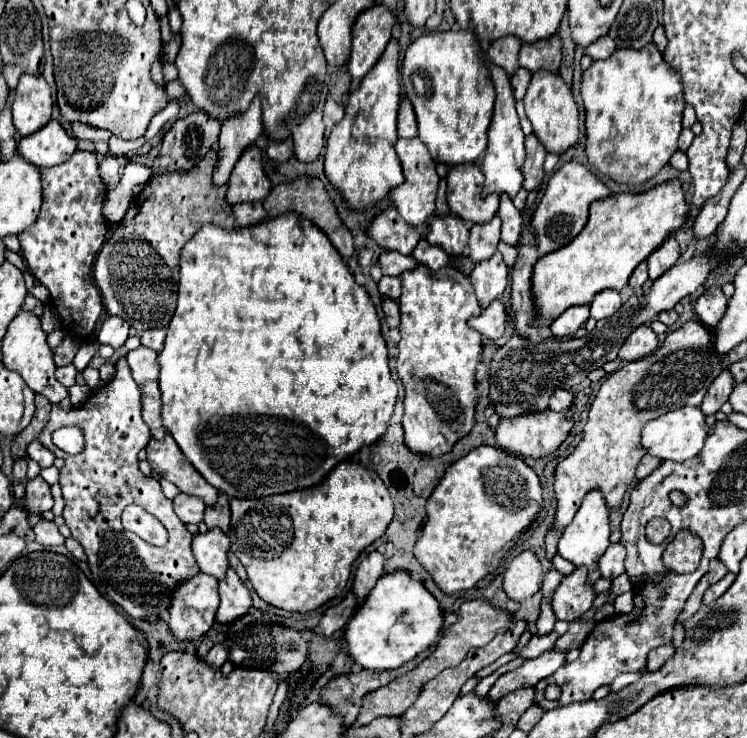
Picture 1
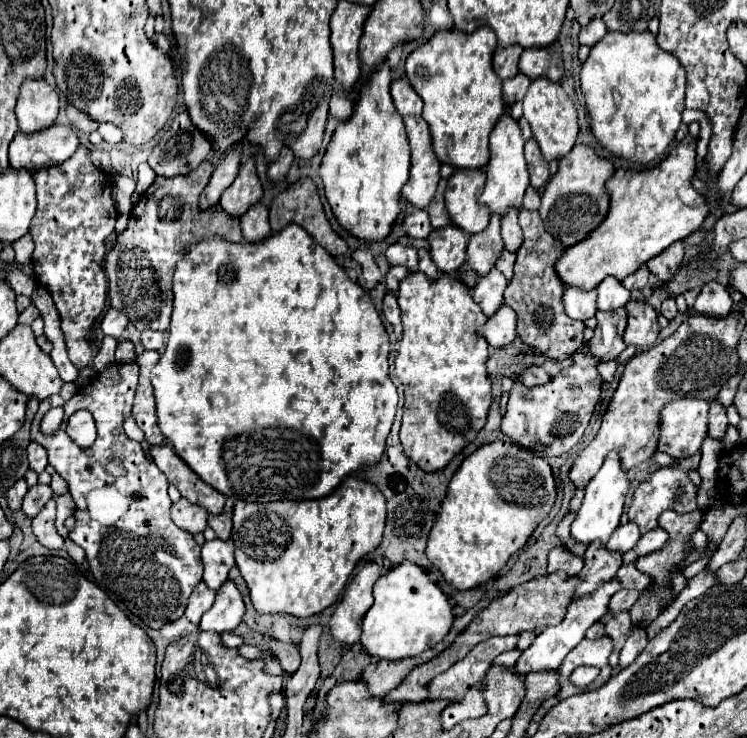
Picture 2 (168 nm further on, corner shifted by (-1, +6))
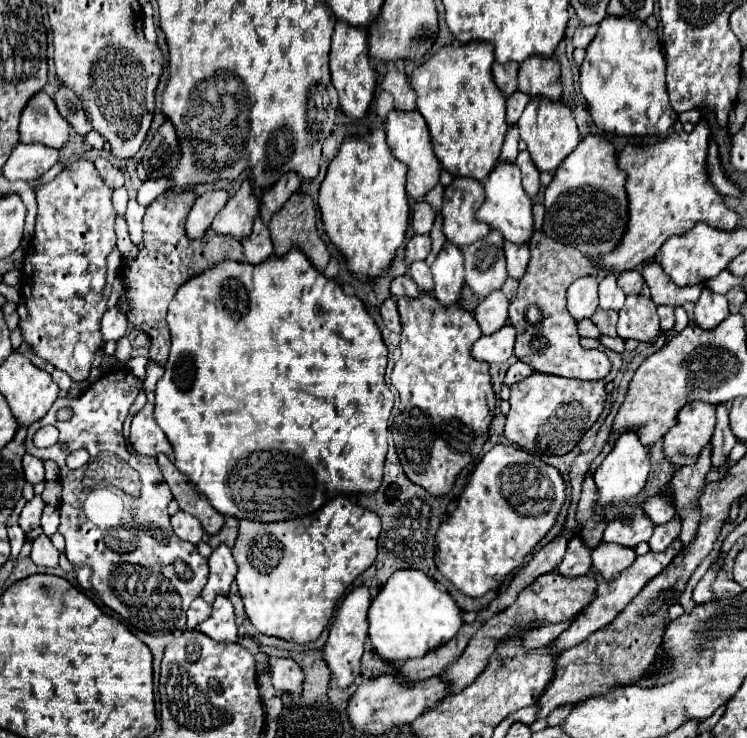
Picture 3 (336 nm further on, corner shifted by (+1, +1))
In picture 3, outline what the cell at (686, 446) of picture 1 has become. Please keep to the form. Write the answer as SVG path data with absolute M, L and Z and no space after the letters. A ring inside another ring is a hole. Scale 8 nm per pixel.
M692 402L678 414L678 424L664 436L664 454L674 466L694 464L700 452L710 444L716 424L716 406Z

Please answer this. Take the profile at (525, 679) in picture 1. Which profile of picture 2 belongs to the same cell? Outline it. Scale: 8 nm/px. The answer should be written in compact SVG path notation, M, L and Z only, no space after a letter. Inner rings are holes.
M612 579L610 583L602 585L598 591L594 591L594 593L590 593L590 595L578 599L578 601L572 601L572 603L568 605L568 613L566 613L564 621L562 621L560 625L556 625L556 627L544 629L544 631L534 639L534 643L532 643L526 651L522 651L518 663L516 663L516 667L514 667L512 671L514 671L516 675L528 675L528 673L532 673L532 671L554 671L554 669L558 669L558 667L562 665L564 657L584 639L586 629L588 629L592 623L596 623L596 621L608 611L608 601L610 601L610 597L612 597L616 591L618 591L618 581Z

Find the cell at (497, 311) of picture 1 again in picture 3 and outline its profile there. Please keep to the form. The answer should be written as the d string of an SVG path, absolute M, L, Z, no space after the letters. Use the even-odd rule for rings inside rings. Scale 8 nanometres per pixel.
M506 324L498 332L482 336L472 348L472 358L488 364L504 364L514 354L514 342L516 342L516 330Z

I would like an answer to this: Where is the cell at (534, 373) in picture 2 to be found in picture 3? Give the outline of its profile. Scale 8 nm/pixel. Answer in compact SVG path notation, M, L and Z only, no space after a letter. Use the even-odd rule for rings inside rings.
M516 362L516 364L512 364L510 368L508 368L508 372L506 372L506 378L504 378L504 384L506 386L512 386L514 382L520 382L520 380L524 380L528 374L532 374L534 370L532 368L528 368L528 364L524 364L524 362Z

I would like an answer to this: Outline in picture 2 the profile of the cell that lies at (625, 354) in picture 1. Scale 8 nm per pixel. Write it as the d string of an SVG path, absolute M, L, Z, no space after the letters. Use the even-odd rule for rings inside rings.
M630 301L626 309L628 309L628 327L624 333L624 343L640 349L652 347L660 333L656 311L642 301Z

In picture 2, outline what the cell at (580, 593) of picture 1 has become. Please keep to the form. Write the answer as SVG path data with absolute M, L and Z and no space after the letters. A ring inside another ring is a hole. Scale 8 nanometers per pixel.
M590 543L582 559L584 559L584 567L576 575L580 579L580 585L576 587L574 599L590 595L604 583L612 581L616 571L622 567L622 555L606 551L602 543Z

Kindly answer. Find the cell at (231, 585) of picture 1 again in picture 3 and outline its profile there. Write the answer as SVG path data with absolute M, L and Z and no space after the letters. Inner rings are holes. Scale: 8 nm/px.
M218 596L212 604L212 614L204 620L198 630L210 636L216 642L236 642L236 622L234 622L234 608L226 596Z

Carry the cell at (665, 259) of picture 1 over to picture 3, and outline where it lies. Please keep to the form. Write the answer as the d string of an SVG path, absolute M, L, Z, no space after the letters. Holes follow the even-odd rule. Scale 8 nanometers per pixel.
M652 260L652 264L648 264L648 268L644 268L642 272L648 288L650 288L650 294L652 294L652 300L656 306L660 304L666 304L666 306L682 306L684 302L694 302L698 300L700 292L702 292L702 284L696 284L696 286L676 286L672 282L670 276L666 276L666 272L660 268L660 264L656 264Z

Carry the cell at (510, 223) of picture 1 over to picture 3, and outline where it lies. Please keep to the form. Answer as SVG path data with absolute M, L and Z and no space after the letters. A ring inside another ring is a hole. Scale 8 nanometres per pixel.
M504 244L504 252L506 252L506 262L508 262L508 274L510 274L510 278L520 280L520 276L524 276L526 266L530 262L530 250L528 250L528 246Z

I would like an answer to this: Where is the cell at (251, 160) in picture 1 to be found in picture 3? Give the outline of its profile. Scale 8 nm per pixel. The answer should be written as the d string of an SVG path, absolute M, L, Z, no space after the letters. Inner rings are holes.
M248 180L242 182L240 190L226 202L226 206L218 212L212 222L212 230L222 236L234 236L242 240L252 234L252 224L258 216L258 200L252 192Z

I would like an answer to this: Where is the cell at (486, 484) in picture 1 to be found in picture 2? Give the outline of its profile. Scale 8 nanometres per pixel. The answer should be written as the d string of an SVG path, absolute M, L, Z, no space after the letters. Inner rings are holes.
M512 441L486 443L466 457L450 479L446 499L442 501L436 523L428 535L426 555L430 563L440 569L444 579L456 589L472 589L480 583L486 583L488 579L496 577L514 551L526 545L530 533L550 513L554 499L556 485L552 469L542 457L518 447Z

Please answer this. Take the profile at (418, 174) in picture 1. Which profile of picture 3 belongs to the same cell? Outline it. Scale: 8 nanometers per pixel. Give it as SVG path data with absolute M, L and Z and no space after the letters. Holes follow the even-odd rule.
M390 110L386 118L386 136L388 136L388 146L392 150L392 156L396 160L402 160L408 166L408 182L406 182L406 192L410 198L418 200L424 198L430 188L438 184L438 174L440 174L440 162L436 160L432 152L432 142L428 136L426 122L422 120L418 110L402 112L402 110Z

